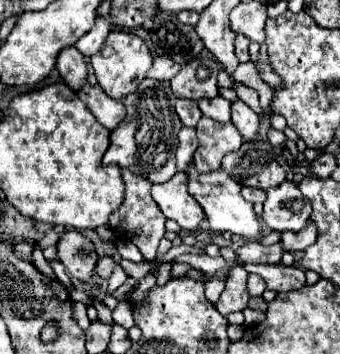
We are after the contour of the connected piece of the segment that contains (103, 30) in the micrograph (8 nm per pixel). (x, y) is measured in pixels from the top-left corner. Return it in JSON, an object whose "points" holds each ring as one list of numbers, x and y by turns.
{"points":[[97,18,97,24,93,26,93,30,89,30,77,44,75,48,83,54,83,56,93,56,101,50,107,34,111,32,111,26,107,22,107,18]]}

